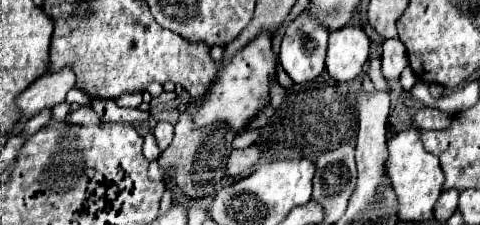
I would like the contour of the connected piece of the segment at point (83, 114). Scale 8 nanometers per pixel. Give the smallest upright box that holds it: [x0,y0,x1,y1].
[67,107,99,125]

